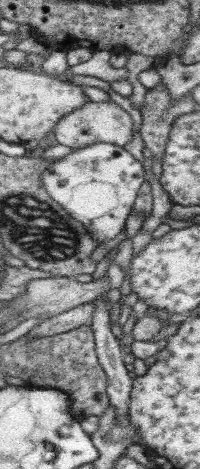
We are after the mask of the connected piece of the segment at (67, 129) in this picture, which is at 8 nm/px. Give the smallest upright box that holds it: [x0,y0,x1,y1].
[54,101,132,149]

